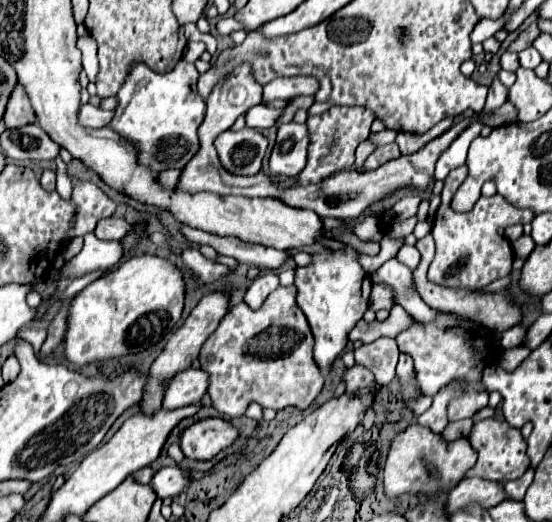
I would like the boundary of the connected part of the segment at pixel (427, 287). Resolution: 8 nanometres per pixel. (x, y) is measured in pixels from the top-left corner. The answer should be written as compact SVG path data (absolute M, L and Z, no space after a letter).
M429 232L424 238L416 242L416 248L420 250L422 254L422 262L420 266L414 270L414 282L416 282L416 288L418 288L418 294L420 298L432 306L432 308L438 308L438 310L444 310L444 312L456 312L460 316L466 316L466 318L474 318L474 320L480 320L484 326L496 330L496 332L504 332L512 326L516 326L520 322L520 310L506 300L506 296L502 292L496 292L496 294L480 294L480 292L466 292L466 290L448 290L448 288L442 288L438 284L432 284L426 280L426 268L429 267L435 255L435 242L432 233Z

